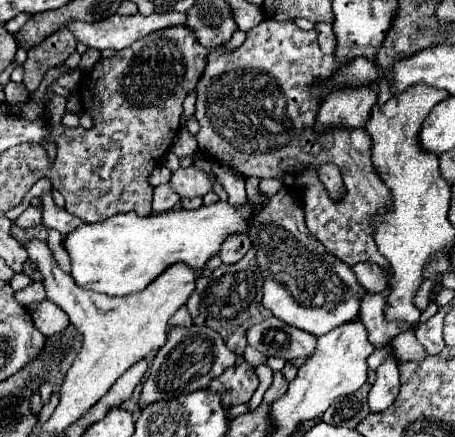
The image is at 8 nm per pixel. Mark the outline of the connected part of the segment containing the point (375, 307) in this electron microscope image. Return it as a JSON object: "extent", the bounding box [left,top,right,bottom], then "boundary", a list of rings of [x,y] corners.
{"extent":[361,293,407,349],"boundary":[[[365,293],[361,301],[361,321],[365,323],[369,331],[369,339],[375,345],[375,349],[383,347],[389,339],[399,335],[401,331],[407,329],[407,325],[397,323],[397,321],[387,321],[383,315],[385,309],[385,297],[379,293]]]}

